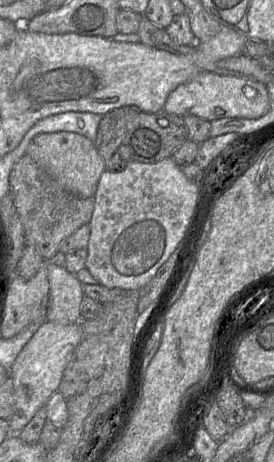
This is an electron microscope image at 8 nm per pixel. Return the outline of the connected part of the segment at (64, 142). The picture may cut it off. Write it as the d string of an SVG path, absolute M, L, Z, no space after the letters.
M73 132L40 133L30 142L26 154L64 190L80 198L94 197L99 178L106 170L104 160L95 143Z

